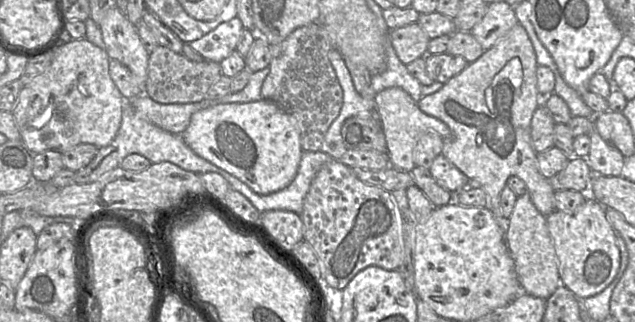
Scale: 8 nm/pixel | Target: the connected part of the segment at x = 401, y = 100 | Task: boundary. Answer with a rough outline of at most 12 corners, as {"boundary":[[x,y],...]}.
{"boundary":[[399,87],[374,101],[391,166],[411,172],[425,133],[451,136]]}

